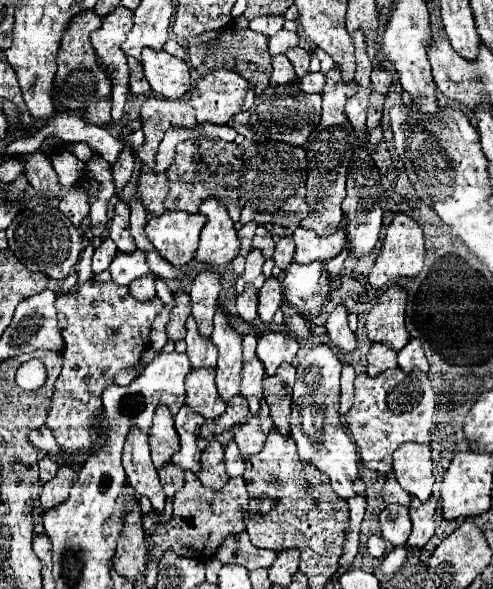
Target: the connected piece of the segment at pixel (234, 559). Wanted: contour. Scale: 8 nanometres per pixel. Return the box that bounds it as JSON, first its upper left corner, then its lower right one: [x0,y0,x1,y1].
[217,532,277,570]

